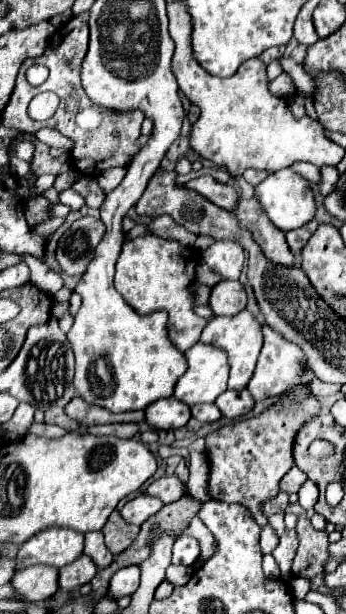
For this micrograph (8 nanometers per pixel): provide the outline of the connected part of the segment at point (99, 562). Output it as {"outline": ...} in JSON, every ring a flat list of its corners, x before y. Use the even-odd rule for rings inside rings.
{"outline":[[89,531,89,533,85,535,85,551,83,551,83,553,89,555,99,569,109,567,111,561,113,561,113,555,111,555,111,551,105,547,103,533,101,533,101,531],[109,557,111,557,111,561,109,561]]}

